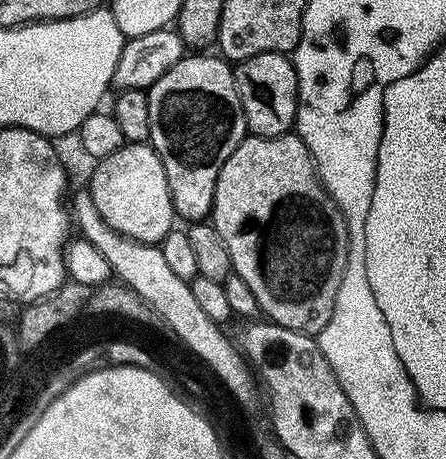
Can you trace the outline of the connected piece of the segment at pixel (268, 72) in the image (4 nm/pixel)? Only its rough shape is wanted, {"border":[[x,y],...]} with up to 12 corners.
{"border":[[258,54],[235,74],[249,133],[288,134],[295,63]]}

